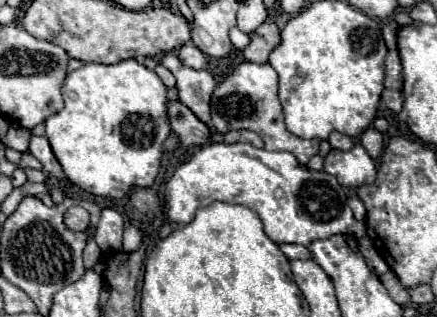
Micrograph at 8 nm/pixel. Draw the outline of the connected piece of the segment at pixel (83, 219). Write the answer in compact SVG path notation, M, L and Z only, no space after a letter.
M71 207L65 213L65 225L73 231L83 231L89 223L89 213L83 207Z

